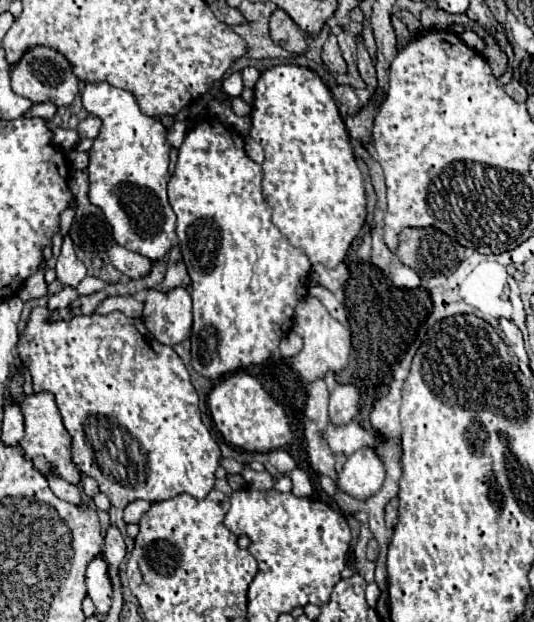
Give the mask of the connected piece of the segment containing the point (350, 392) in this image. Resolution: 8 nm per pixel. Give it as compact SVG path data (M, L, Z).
M337 384L329 400L329 420L347 424L361 410L361 390L355 384Z

